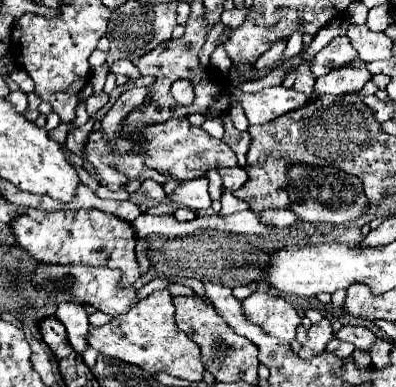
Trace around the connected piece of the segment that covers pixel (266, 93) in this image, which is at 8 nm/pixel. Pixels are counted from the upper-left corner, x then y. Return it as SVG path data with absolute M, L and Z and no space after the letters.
M285 86L265 88L257 94L243 94L239 90L235 92L233 88L229 88L229 94L243 106L249 124L271 122L273 118L283 116L285 112L291 112L295 108L301 108L303 104L307 104L307 100L311 100L307 94Z

